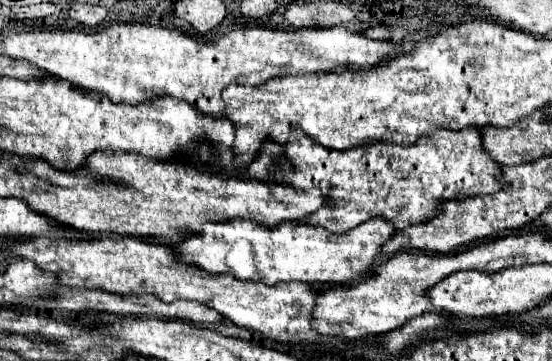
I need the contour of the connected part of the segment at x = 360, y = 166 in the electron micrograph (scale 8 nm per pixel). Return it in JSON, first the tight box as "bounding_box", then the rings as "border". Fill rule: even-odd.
{"bounding_box":[275,129,507,233],"border":[[[295,129],[285,145],[285,155],[293,163],[293,173],[277,173],[275,179],[301,189],[319,187],[329,205],[307,217],[305,223],[321,225],[331,233],[347,233],[375,215],[383,215],[397,229],[405,229],[427,223],[439,213],[443,201],[455,201],[453,197],[489,195],[507,189],[501,181],[503,167],[489,157],[475,129],[439,131],[425,137],[423,145],[413,147],[375,143],[343,151],[327,149]],[[341,203],[343,207],[337,207]]]}

